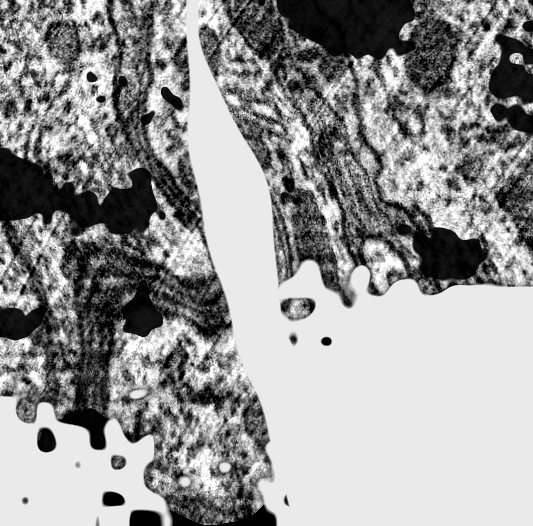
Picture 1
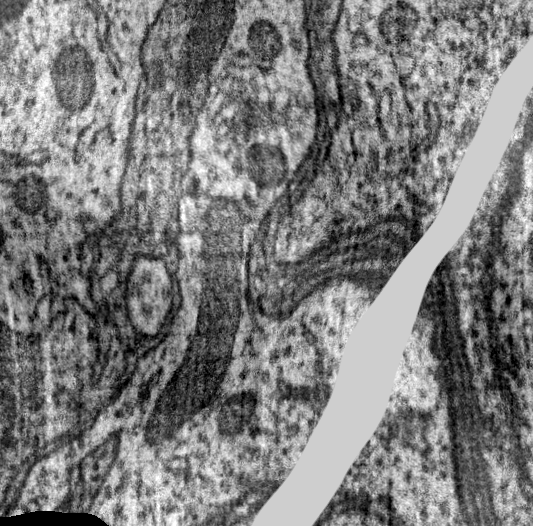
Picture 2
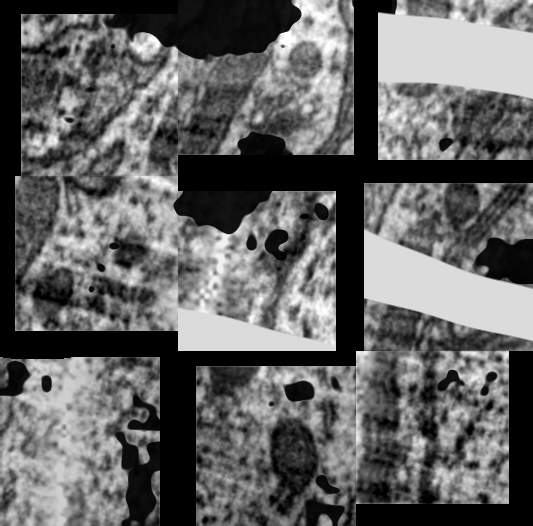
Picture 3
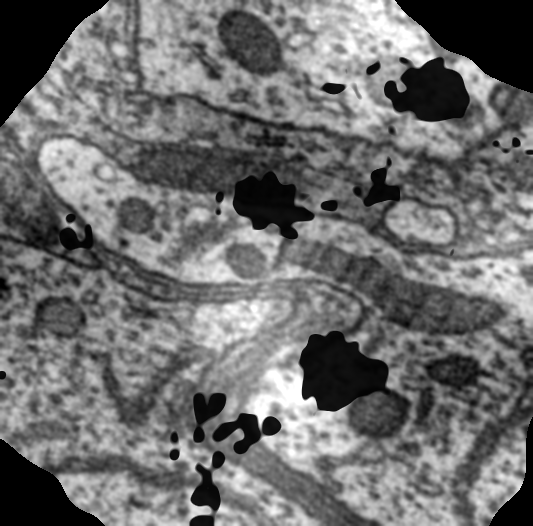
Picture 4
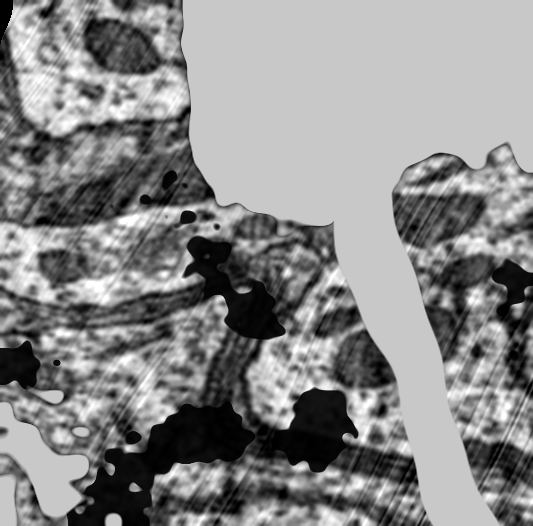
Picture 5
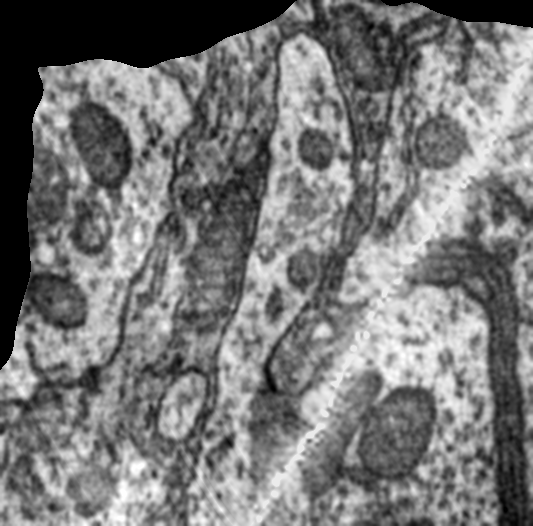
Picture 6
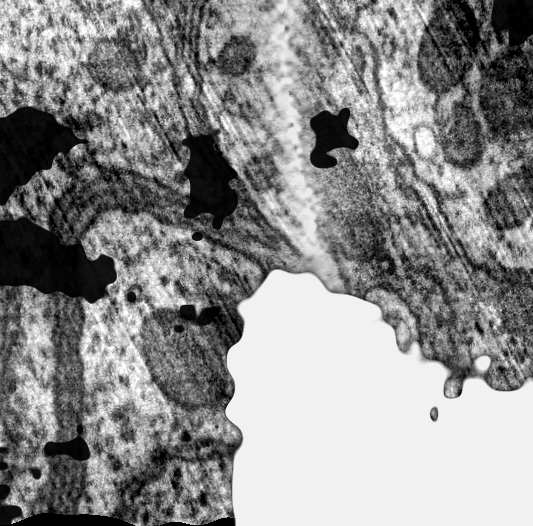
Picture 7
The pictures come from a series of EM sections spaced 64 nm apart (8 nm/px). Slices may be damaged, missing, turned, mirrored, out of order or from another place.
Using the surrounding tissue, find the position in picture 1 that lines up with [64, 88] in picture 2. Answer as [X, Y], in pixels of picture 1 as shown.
[446, 56]

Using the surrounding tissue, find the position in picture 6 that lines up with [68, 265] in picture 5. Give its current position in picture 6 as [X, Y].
[317, 157]

